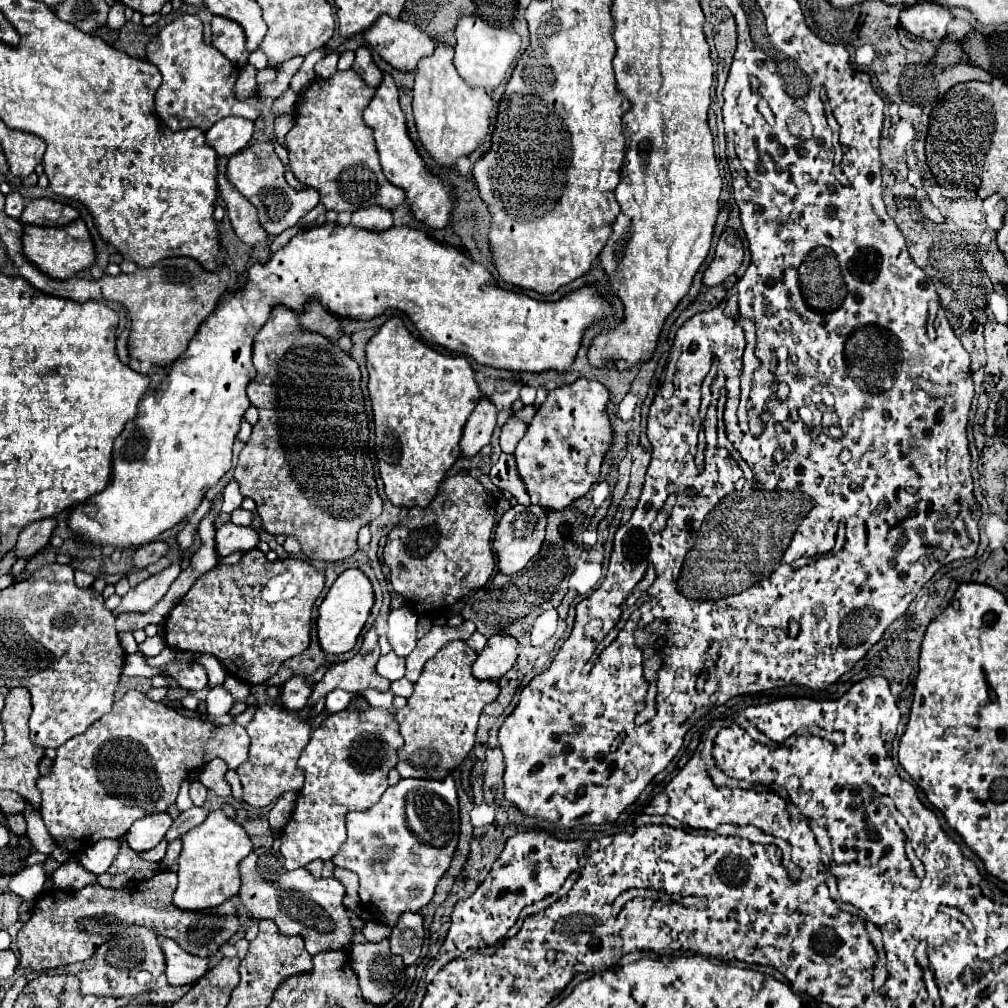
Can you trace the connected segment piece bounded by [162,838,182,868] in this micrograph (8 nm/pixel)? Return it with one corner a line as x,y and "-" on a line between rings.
181,838
175,839
168,845
165,857
162,860
166,868
170,868
171,865
177,861
176,859
179,857
181,850
182,850

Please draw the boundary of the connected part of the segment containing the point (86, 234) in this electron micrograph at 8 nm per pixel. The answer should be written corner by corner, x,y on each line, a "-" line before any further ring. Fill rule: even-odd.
76,219
74,223
68,223
64,227
36,227
36,225
24,225
24,255
46,275
54,279
70,279
82,269
90,269
96,265
96,245
92,243
90,231
82,219

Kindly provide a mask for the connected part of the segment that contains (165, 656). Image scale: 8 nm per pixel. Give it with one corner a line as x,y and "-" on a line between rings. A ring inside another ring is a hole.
166,647
159,655
155,657
145,657
145,660
150,666
160,667
173,661
176,655
176,651

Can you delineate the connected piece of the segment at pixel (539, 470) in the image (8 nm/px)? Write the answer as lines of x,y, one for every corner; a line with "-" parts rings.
586,379
556,387
548,393
514,451
518,473
532,503
558,511
586,495
586,491
598,481
604,453
612,443
606,401
608,389
598,381

